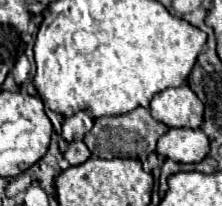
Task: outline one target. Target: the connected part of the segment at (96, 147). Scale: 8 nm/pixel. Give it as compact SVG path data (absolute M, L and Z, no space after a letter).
M138 107L126 115L118 115L118 117L100 117L94 119L94 127L90 133L86 133L84 143L90 149L90 153L94 157L102 157L102 159L114 159L114 157L122 157L122 159L138 159L138 161L146 161L146 157L156 149L156 141L168 131L168 127L160 121L156 121L148 109Z

